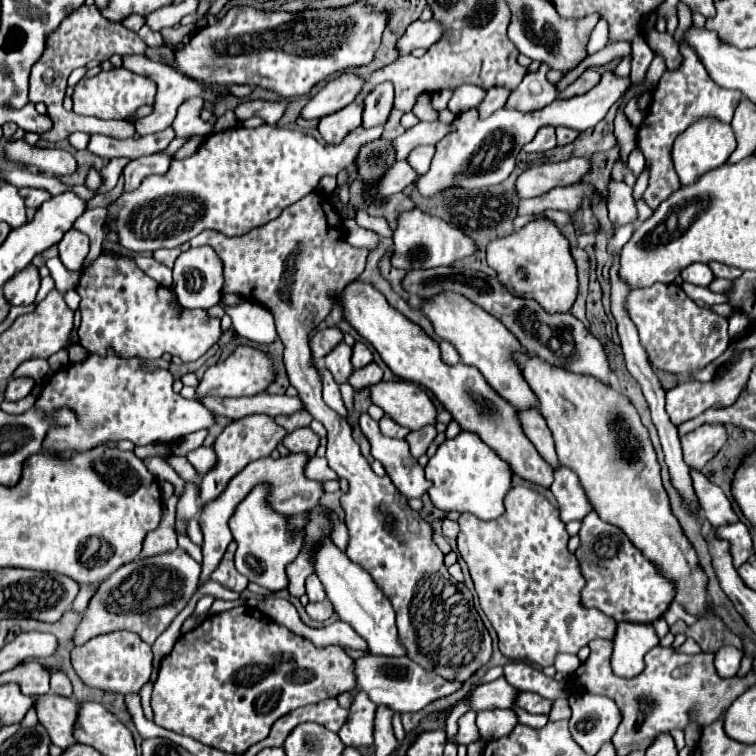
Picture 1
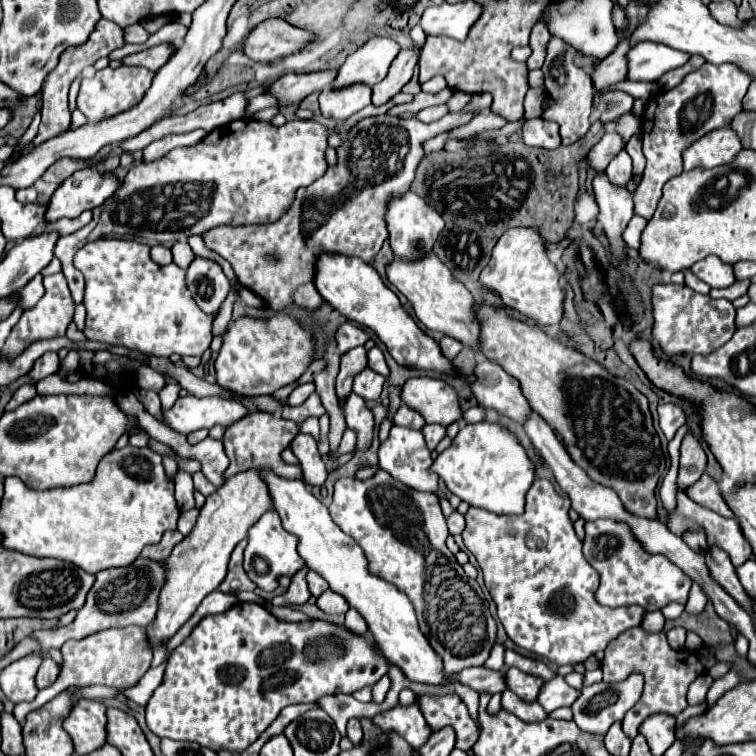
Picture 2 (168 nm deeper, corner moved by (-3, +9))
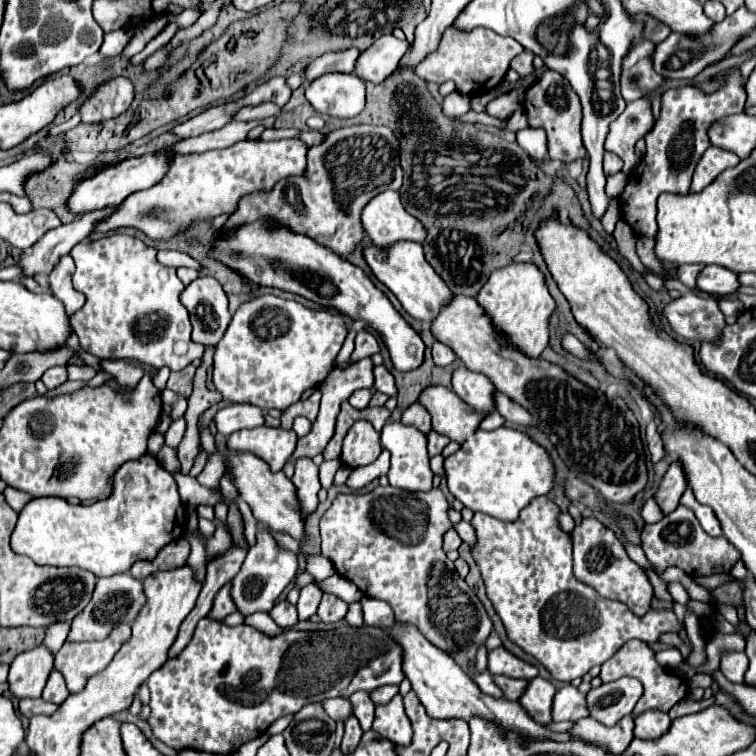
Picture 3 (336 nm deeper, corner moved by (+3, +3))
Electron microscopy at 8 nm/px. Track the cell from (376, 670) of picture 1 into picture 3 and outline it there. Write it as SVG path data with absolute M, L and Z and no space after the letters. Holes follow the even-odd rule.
M495 675L493 679L495 679L495 685L501 687L503 697L509 701L517 701L517 695L521 695L521 691L525 689L525 683L527 683L527 681L511 679L511 677L503 677L503 675Z

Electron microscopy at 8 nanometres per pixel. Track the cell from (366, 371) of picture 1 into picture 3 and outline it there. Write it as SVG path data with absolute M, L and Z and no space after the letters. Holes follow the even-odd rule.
M357 389L357 391L353 391L353 395L349 397L349 403L351 403L355 409L365 409L365 407L369 405L369 401L371 401L371 395L373 395L371 389Z

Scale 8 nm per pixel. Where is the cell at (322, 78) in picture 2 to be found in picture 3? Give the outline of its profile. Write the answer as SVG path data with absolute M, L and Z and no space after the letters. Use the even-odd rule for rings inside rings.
M347 49L347 51L339 51L339 53L325 53L319 59L311 61L309 67L305 67L303 87L307 87L309 83L313 83L317 77L321 77L325 73L351 73L357 53L359 53L357 49Z

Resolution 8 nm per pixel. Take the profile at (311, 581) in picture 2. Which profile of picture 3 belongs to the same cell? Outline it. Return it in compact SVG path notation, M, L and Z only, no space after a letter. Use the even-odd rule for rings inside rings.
M309 583L307 587L303 587L301 595L299 595L299 601L297 601L299 619L309 619L311 615L315 615L321 597L323 597L323 591L315 583Z

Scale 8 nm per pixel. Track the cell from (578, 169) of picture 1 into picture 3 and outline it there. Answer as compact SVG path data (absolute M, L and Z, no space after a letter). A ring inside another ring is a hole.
M645 99L627 103L621 117L609 129L609 135L605 139L605 151L611 151L621 157L627 165L627 173L631 173L639 163L639 157L633 153L633 147L645 133L651 131L651 127L651 103Z

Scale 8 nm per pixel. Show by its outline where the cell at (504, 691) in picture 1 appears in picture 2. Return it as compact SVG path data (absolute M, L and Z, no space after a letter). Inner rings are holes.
M507 669L507 687L523 701L537 701L539 689L545 685L543 679L527 675L519 669Z

